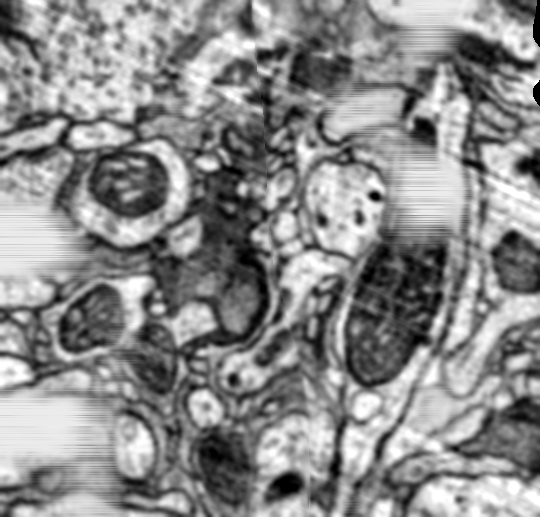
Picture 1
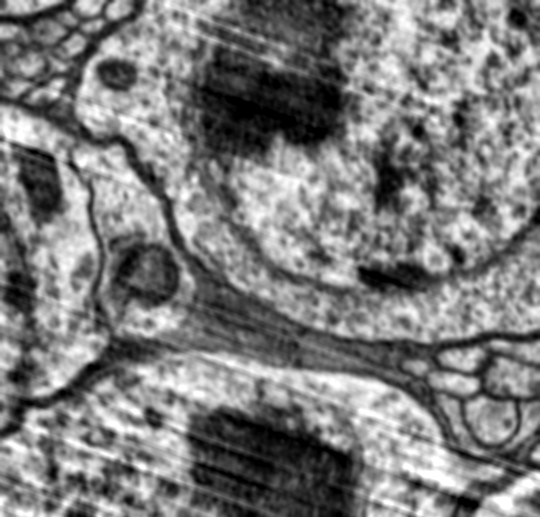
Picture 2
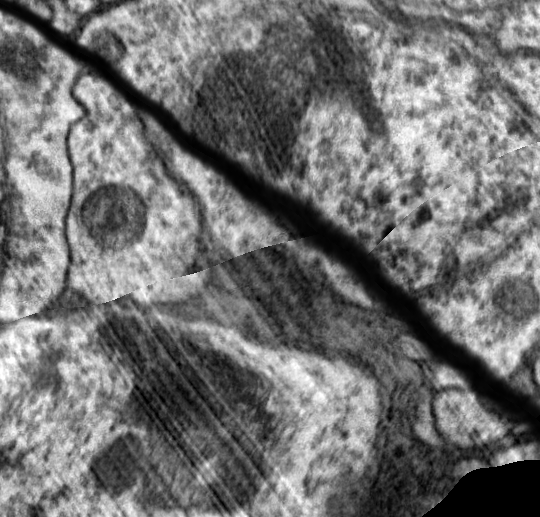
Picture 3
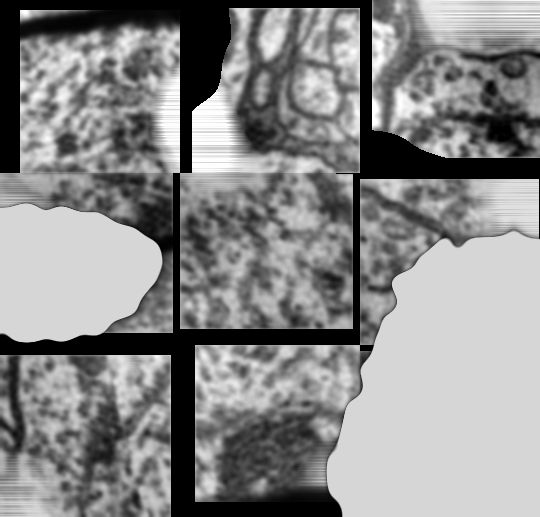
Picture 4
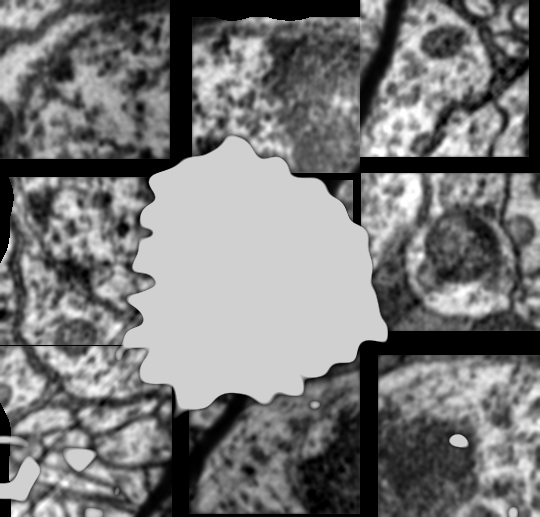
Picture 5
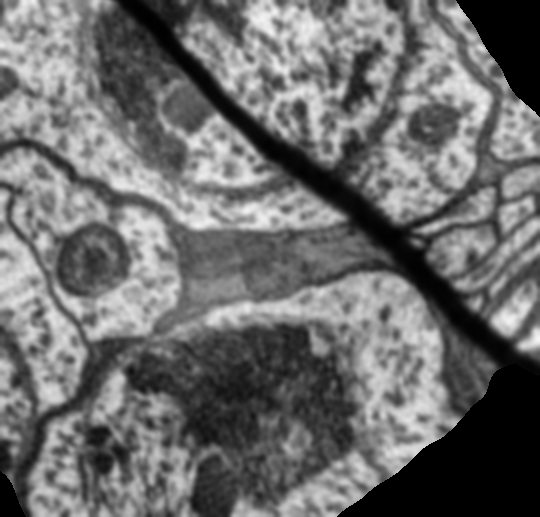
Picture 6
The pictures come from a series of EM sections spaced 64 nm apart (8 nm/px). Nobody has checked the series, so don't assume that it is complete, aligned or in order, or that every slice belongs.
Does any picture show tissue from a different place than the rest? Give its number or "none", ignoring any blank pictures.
1

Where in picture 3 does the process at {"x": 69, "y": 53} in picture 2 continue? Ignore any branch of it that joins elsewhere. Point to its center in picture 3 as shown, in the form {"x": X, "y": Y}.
{"x": 84, "y": 4}

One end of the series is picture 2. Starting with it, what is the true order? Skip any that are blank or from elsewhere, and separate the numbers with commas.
2, 5, 4, 6, 3

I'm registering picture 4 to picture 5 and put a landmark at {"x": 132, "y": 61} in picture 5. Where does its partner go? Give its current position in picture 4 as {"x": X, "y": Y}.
{"x": 346, "y": 282}

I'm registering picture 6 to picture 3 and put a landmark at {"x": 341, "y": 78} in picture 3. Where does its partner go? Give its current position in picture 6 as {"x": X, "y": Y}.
{"x": 180, "y": 9}

